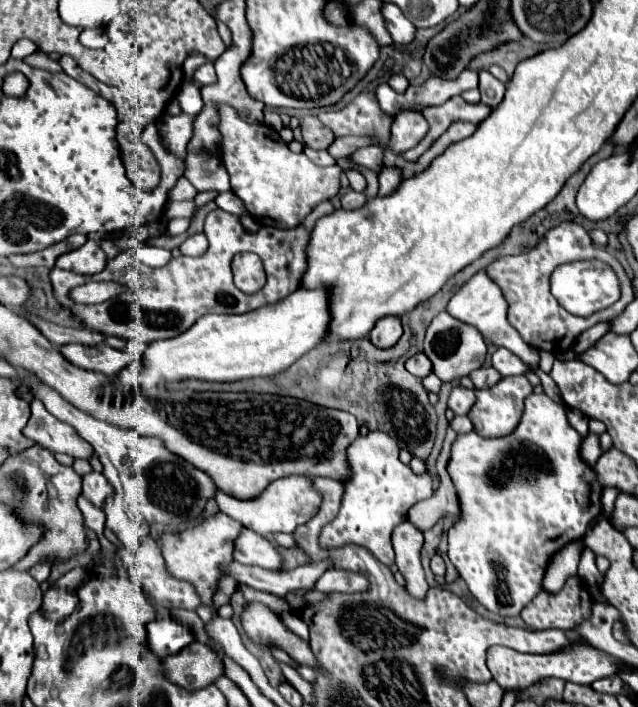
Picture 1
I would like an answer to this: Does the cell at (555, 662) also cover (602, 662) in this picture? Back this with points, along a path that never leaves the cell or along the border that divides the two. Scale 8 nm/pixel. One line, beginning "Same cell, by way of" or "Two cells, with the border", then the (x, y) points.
Same cell, by way of (557, 660), (567, 657), (598, 669)

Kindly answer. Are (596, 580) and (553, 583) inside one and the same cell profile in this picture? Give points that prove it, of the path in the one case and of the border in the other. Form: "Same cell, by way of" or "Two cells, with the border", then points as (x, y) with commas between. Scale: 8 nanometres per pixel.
Two cells, with the border (577, 576), (578, 565), (580, 564), (580, 555), (583, 549), (585, 548)

